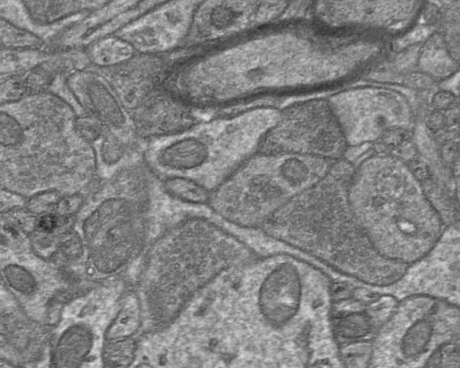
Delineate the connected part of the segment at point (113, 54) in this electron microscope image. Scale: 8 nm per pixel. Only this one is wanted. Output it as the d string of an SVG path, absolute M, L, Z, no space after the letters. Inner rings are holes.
M113 34L96 40L86 50L92 63L98 66L120 64L128 61L136 54L132 44Z

